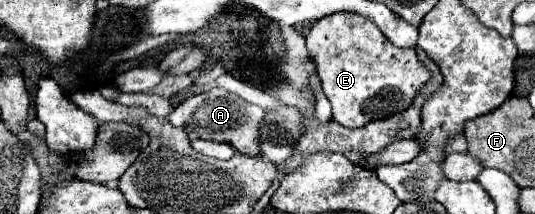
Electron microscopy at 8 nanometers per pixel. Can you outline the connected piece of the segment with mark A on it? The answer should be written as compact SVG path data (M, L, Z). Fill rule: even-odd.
M213 88L209 92L197 94L181 102L177 108L171 110L171 114L165 118L171 126L183 128L187 134L197 136L201 140L211 142L223 142L233 146L239 154L245 156L263 156L261 154L261 124L265 118L265 110L261 106L245 102L241 96L227 92L223 88ZM247 112L253 112L253 116L247 116Z

